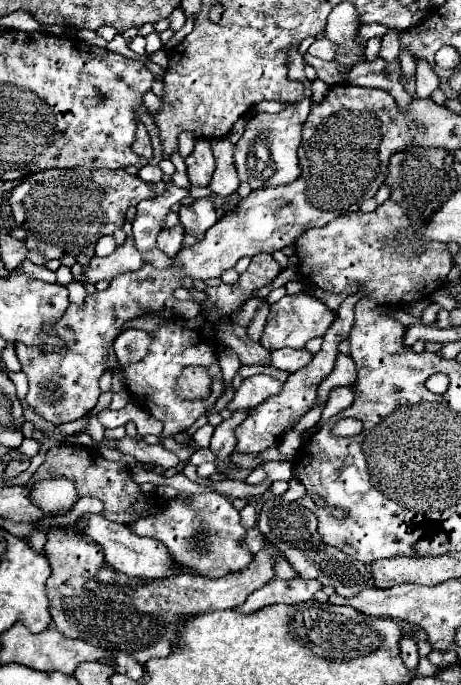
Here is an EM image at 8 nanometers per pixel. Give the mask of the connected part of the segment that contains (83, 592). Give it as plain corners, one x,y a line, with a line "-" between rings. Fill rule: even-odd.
50,528
44,544
44,556
52,568
46,590
50,600
50,614
56,628
68,638
80,638
106,650
126,652
140,664
150,658
170,654
172,642
176,638
174,620
180,614
238,608
254,590
262,588
276,576
274,564
278,558
282,558
282,554
268,544
254,556
248,568
224,578
210,580
202,576
180,574
172,578
152,580
142,588
106,588
96,582
96,572
102,562
106,562
102,548
98,548
94,542
88,542
82,534
74,530

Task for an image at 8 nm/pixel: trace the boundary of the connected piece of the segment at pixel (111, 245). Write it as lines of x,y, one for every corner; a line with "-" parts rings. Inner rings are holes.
104,236
98,240
95,247
95,254
99,257
105,257
112,254
117,248
113,236

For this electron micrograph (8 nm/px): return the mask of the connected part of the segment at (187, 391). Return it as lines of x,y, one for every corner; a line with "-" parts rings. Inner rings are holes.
184,368
178,380
178,388
182,398
204,398
210,394
210,376
206,376
204,368

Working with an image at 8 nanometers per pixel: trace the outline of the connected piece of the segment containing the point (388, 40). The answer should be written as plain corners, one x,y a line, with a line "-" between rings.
390,29
382,37
380,58
386,60
386,72
392,72
392,70
400,68
400,62
398,62
398,54
400,54
398,34
400,34
400,31

